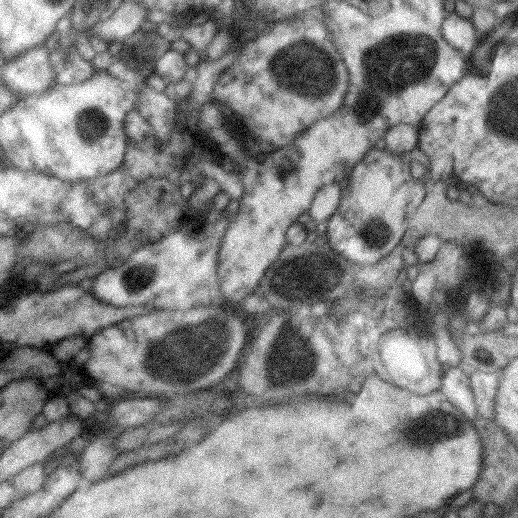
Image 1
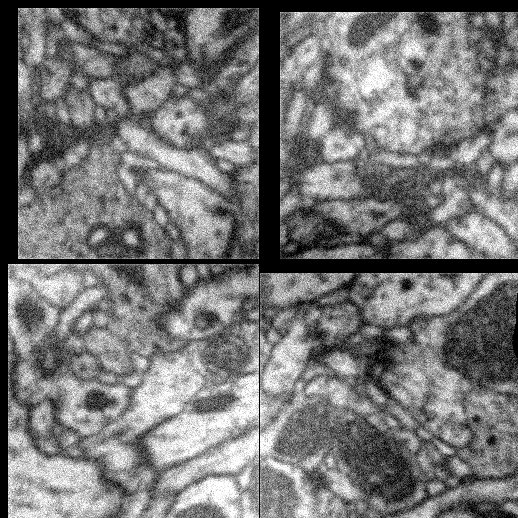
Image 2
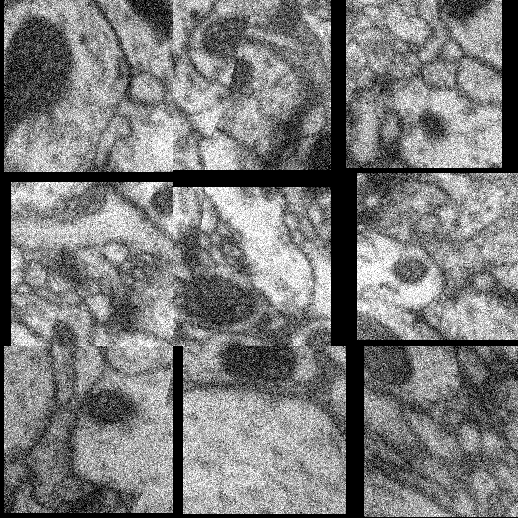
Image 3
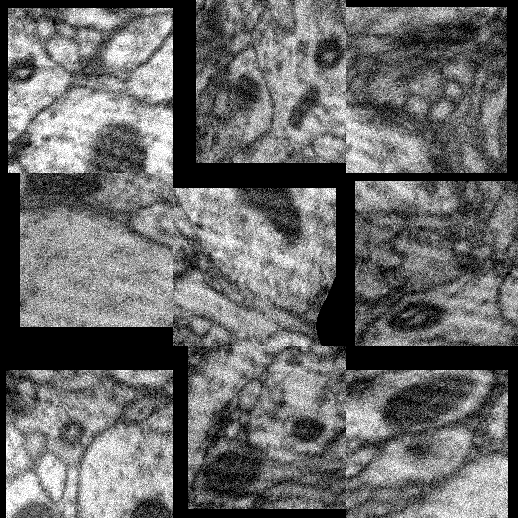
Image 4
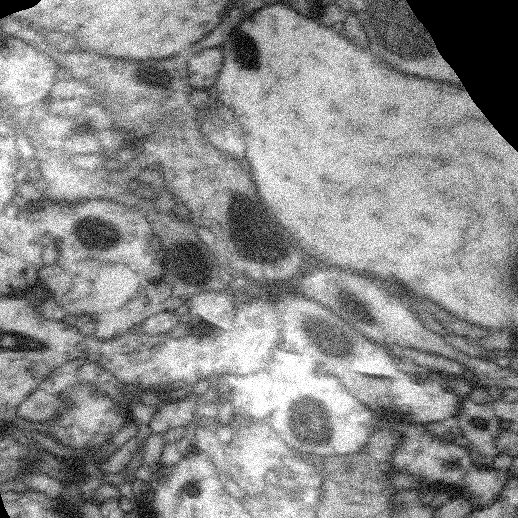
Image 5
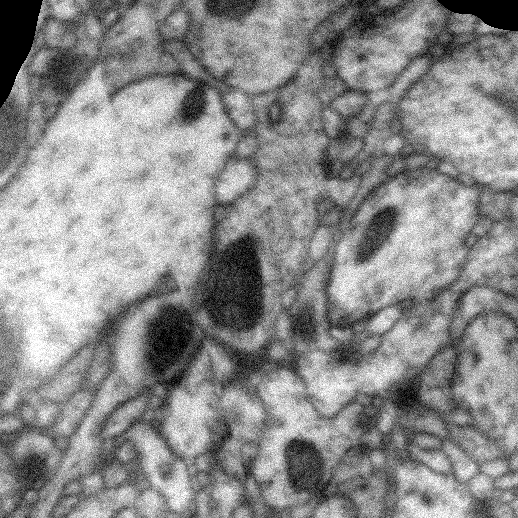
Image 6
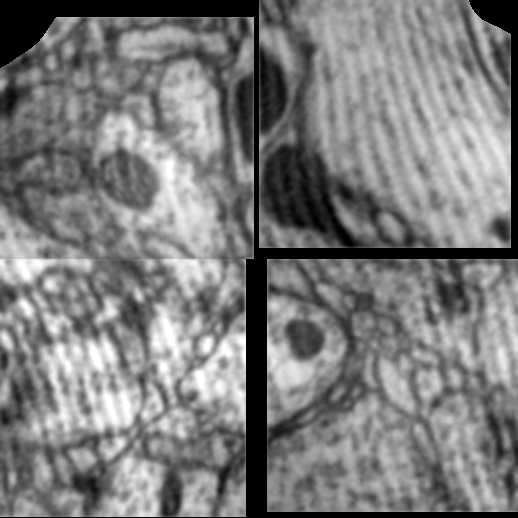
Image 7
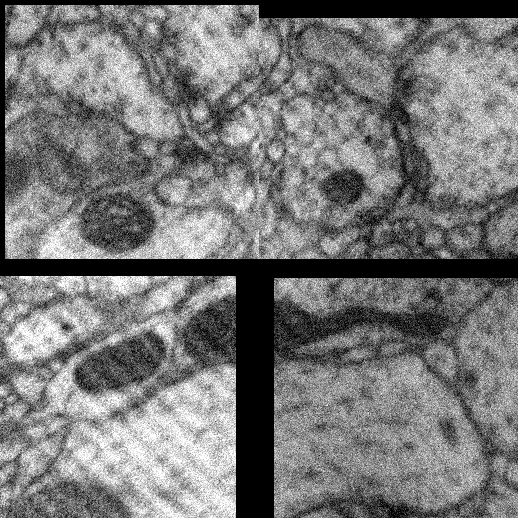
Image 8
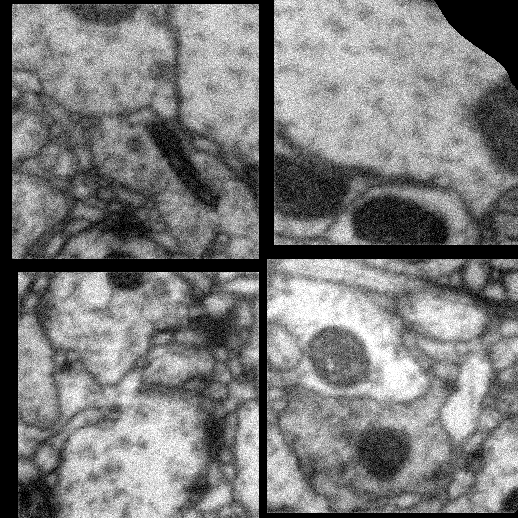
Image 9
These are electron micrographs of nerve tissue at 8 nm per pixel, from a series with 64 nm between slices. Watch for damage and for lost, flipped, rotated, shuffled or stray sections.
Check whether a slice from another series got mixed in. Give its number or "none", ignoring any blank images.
2

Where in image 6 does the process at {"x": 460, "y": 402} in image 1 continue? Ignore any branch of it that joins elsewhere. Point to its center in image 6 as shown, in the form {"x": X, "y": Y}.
{"x": 238, "y": 105}

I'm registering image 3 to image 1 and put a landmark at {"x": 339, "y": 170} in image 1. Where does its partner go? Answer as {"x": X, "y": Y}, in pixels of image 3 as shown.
{"x": 198, "y": 124}

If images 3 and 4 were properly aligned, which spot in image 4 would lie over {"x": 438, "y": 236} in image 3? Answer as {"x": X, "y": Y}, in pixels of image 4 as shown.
{"x": 391, "y": 287}

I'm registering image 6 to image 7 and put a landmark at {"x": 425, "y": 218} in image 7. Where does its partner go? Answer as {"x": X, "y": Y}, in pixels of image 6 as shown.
{"x": 209, "y": 164}

